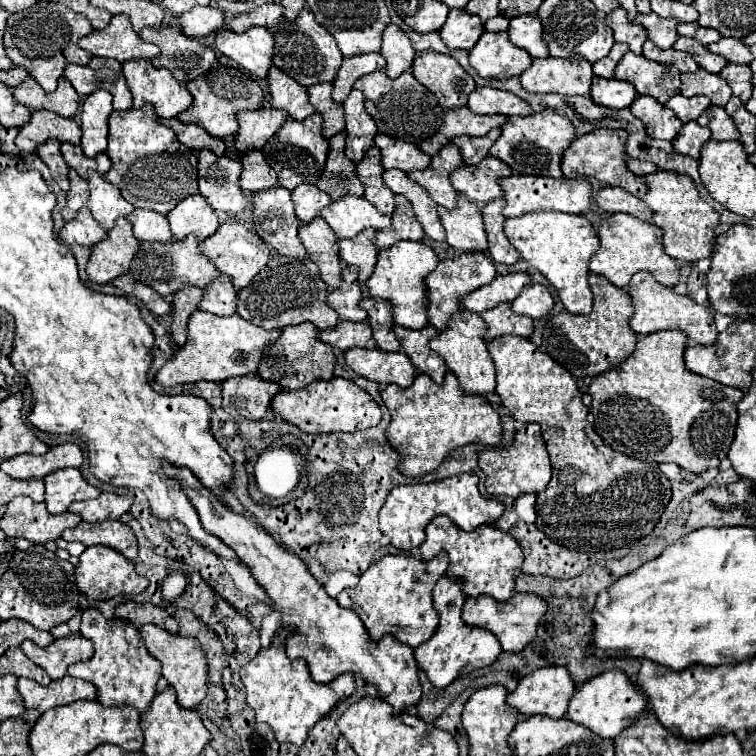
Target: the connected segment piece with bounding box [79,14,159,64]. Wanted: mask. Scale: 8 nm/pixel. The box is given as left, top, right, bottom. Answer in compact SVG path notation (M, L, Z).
M127 14L113 16L107 30L93 30L87 38L79 40L79 46L93 56L113 58L121 64L129 60L153 60L159 56L155 44L147 44L139 38Z

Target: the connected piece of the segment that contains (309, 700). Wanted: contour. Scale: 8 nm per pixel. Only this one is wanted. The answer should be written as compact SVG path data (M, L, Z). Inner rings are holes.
M291 626L279 628L271 646L261 648L259 654L241 670L241 682L245 684L247 704L255 710L257 722L269 724L275 730L275 736L279 742L293 742L301 746L307 740L309 730L323 716L327 716L341 700L351 696L357 690L357 686L355 686L353 674L341 674L329 684L313 682L305 662L289 660L285 654L285 642L293 634L295 630Z

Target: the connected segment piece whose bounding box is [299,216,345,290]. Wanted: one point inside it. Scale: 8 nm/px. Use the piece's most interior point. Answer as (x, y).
(321, 242)

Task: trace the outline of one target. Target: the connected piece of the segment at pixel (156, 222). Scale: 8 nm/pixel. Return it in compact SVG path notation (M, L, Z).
M133 210L127 220L133 224L133 234L141 242L173 242L173 232L163 214L151 210Z

